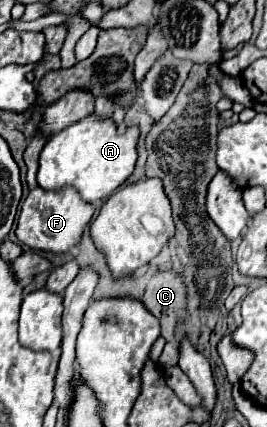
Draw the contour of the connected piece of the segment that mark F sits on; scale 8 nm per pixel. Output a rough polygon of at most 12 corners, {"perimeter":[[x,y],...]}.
{"perimeter":[[40,187],[22,203],[16,237],[70,253],[94,207],[72,187]]}

